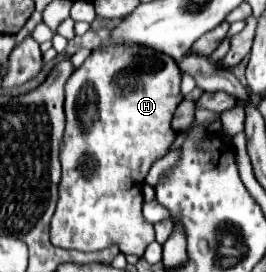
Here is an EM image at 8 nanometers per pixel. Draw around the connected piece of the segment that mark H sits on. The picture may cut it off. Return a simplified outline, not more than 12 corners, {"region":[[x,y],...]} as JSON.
{"region":[[96,48],[64,88],[54,246],[144,254],[178,64]]}

